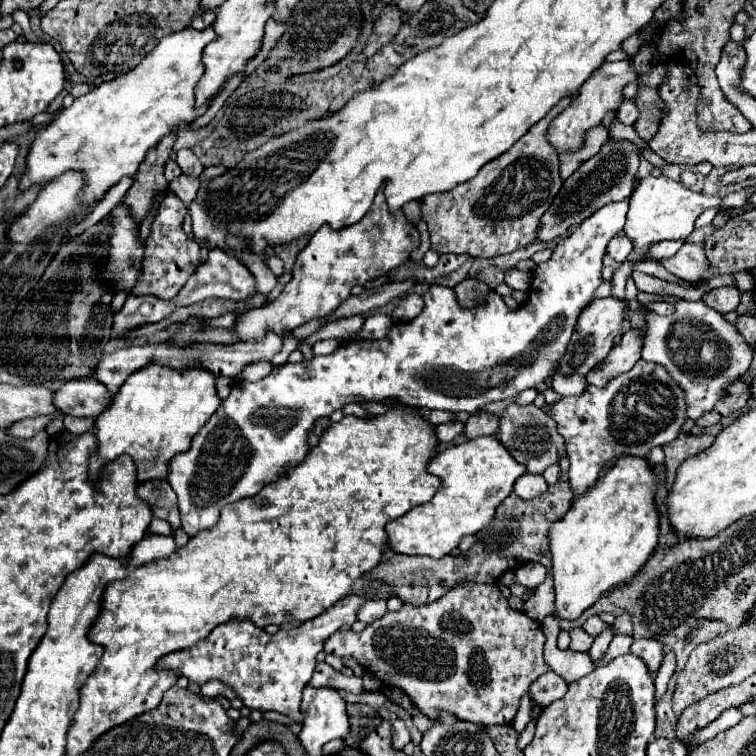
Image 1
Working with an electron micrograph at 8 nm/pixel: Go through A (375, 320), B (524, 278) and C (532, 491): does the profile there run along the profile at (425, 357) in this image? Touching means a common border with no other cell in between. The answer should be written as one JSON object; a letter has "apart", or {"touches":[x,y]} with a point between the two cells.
{"A":{"touches":[375,338]},"B":{"touches":[531,280]},"C":"apart"}

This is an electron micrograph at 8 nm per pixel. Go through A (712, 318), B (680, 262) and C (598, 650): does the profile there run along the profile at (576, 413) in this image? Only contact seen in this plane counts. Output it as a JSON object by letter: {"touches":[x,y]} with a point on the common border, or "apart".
{"A":{"touches":[672,380]},"B":"apart","C":"apart"}

